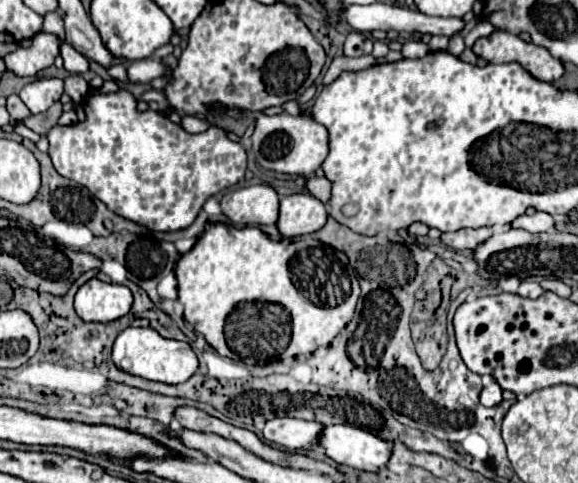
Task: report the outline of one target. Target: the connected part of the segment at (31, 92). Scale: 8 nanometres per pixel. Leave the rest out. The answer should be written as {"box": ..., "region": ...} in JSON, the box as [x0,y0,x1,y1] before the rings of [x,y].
{"box":[19,79,63,113],"region":[[[41,79],[27,83],[19,97],[29,107],[31,113],[43,113],[63,95],[63,81],[61,79]]]}

